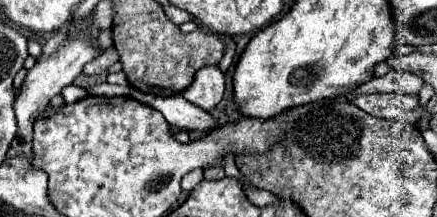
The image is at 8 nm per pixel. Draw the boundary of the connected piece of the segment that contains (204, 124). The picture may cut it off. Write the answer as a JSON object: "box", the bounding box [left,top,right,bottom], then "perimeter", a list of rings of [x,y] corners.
{"box":[131,89,217,133],"perimeter":[[[131,89],[131,97],[157,109],[159,113],[163,113],[169,125],[181,127],[185,131],[211,133],[213,129],[217,129],[217,121],[211,117],[211,113],[199,109],[197,105],[191,105],[182,94],[163,97]]]}

